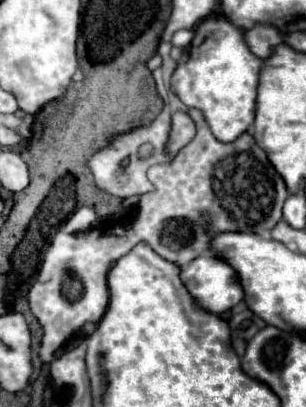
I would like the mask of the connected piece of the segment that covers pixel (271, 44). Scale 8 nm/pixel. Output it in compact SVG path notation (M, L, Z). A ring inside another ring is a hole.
M255 26L245 32L245 42L255 56L267 58L277 44L283 44L283 34L273 26Z

